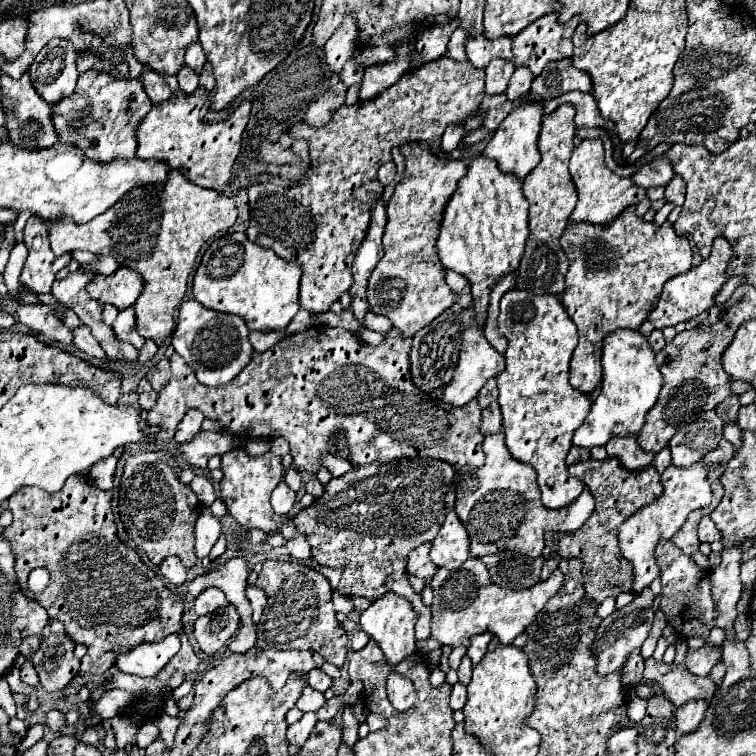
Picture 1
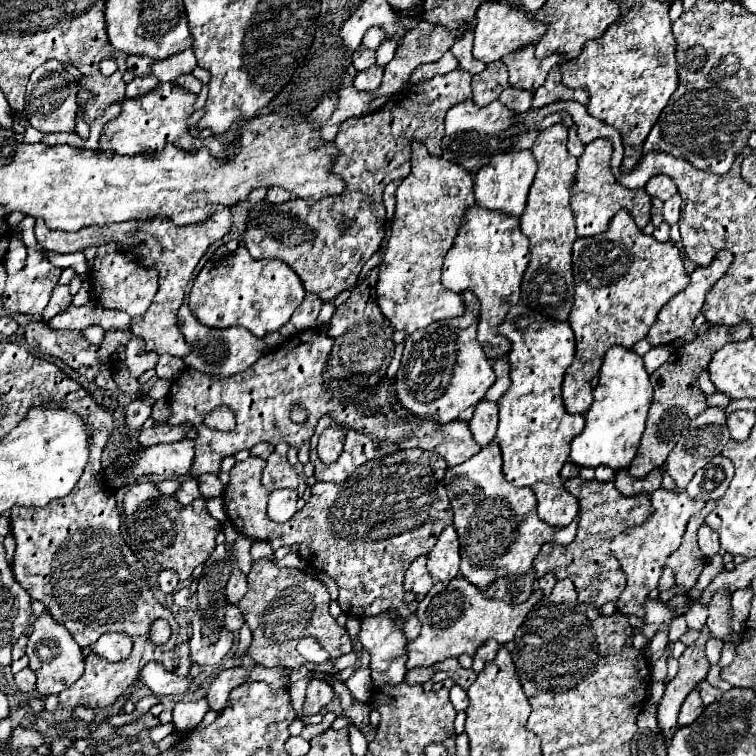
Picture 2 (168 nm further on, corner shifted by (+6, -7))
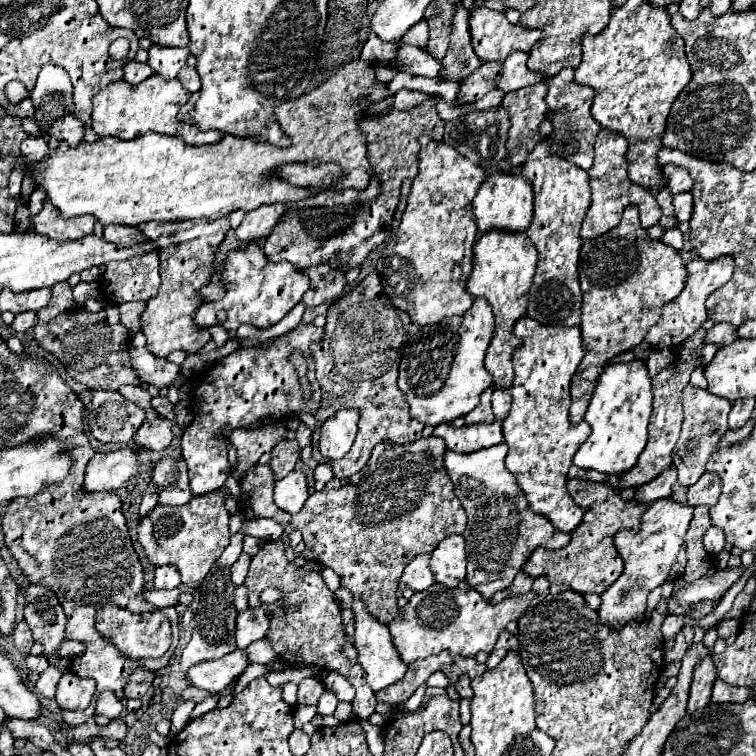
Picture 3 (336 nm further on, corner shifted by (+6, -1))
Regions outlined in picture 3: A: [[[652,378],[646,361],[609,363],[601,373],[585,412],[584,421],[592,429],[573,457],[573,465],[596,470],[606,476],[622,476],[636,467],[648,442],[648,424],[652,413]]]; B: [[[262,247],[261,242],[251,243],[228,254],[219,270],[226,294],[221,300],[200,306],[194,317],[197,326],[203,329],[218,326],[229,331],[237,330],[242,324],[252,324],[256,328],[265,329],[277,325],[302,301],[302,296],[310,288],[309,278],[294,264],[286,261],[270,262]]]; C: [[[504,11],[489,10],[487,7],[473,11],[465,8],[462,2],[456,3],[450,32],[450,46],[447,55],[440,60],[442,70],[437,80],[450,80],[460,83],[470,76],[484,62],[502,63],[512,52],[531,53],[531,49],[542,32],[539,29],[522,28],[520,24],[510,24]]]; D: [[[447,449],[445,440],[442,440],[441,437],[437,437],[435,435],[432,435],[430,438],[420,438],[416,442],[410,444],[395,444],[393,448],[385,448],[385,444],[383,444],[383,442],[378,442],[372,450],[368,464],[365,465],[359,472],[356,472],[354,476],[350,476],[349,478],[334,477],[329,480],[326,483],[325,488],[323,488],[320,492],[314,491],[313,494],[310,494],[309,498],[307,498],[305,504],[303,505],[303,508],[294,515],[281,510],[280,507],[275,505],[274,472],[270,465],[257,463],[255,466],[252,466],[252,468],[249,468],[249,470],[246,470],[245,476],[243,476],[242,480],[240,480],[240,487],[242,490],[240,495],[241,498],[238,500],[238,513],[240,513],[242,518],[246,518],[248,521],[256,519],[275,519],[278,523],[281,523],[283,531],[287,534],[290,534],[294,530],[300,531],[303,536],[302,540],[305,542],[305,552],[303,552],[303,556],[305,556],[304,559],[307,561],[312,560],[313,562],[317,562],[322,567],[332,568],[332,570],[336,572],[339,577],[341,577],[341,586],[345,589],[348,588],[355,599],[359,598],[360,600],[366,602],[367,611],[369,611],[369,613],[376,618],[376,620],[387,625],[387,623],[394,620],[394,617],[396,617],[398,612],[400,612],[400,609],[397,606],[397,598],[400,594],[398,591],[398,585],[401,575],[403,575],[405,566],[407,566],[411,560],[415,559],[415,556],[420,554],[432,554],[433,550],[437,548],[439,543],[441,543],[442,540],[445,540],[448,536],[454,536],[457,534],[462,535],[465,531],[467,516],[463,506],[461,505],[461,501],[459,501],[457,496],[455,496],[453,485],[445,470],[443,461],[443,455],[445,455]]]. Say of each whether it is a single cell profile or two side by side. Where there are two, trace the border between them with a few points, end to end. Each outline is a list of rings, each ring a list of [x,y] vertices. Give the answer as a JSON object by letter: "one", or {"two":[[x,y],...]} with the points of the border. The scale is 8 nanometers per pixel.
{"A":"one","B":"one","C":{"two":[[470,11],[468,32],[471,38],[471,45],[474,53],[483,63]]},"D":"one"}

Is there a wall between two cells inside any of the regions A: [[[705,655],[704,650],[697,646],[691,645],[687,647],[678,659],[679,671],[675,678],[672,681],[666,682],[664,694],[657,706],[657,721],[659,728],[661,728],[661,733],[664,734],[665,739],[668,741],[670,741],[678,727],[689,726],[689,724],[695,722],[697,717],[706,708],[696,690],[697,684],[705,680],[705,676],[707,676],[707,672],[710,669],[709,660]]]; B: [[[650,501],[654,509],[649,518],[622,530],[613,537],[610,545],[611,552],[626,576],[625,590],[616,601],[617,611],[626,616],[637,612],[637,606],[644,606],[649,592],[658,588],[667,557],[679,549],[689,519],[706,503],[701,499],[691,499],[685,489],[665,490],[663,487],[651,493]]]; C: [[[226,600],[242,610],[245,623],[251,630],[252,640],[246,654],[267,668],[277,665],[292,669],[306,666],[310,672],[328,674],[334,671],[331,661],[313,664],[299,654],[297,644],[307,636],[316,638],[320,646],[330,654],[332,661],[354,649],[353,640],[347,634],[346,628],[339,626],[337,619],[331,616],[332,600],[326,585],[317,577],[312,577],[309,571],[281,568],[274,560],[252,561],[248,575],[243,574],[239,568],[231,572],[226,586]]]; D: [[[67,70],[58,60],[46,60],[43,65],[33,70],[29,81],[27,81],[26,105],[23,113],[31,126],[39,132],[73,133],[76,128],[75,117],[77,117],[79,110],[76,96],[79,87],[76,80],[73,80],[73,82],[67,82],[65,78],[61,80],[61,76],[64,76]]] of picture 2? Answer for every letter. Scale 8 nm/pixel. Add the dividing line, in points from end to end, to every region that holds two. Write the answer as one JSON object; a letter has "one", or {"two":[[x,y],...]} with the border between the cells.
{"A":{"two":[[695,689],[684,698],[680,705],[677,714],[678,726]]},"B":"one","C":{"two":[[247,575],[246,591],[237,604]]},"D":"one"}

